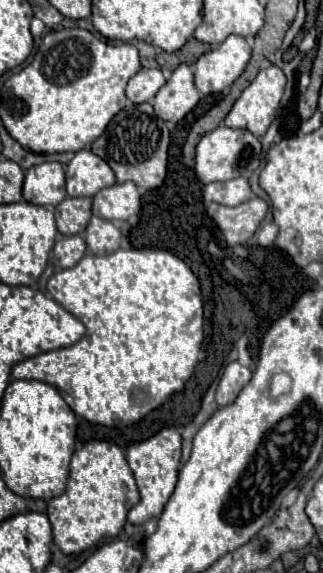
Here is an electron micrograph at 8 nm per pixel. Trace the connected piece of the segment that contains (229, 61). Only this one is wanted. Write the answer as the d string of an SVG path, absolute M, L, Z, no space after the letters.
M229 36L225 42L203 54L195 66L195 86L203 94L215 94L229 88L245 70L251 48L243 36Z

